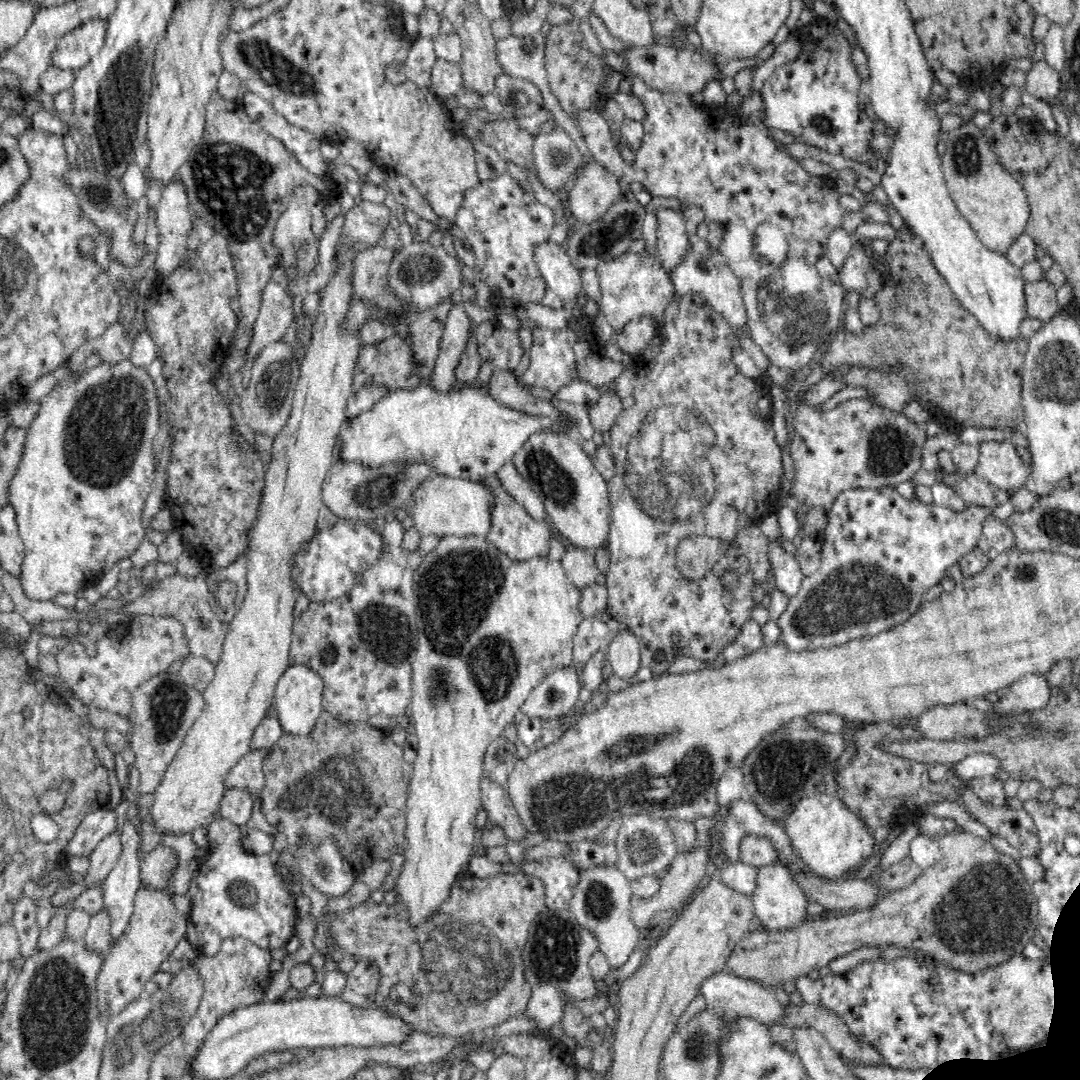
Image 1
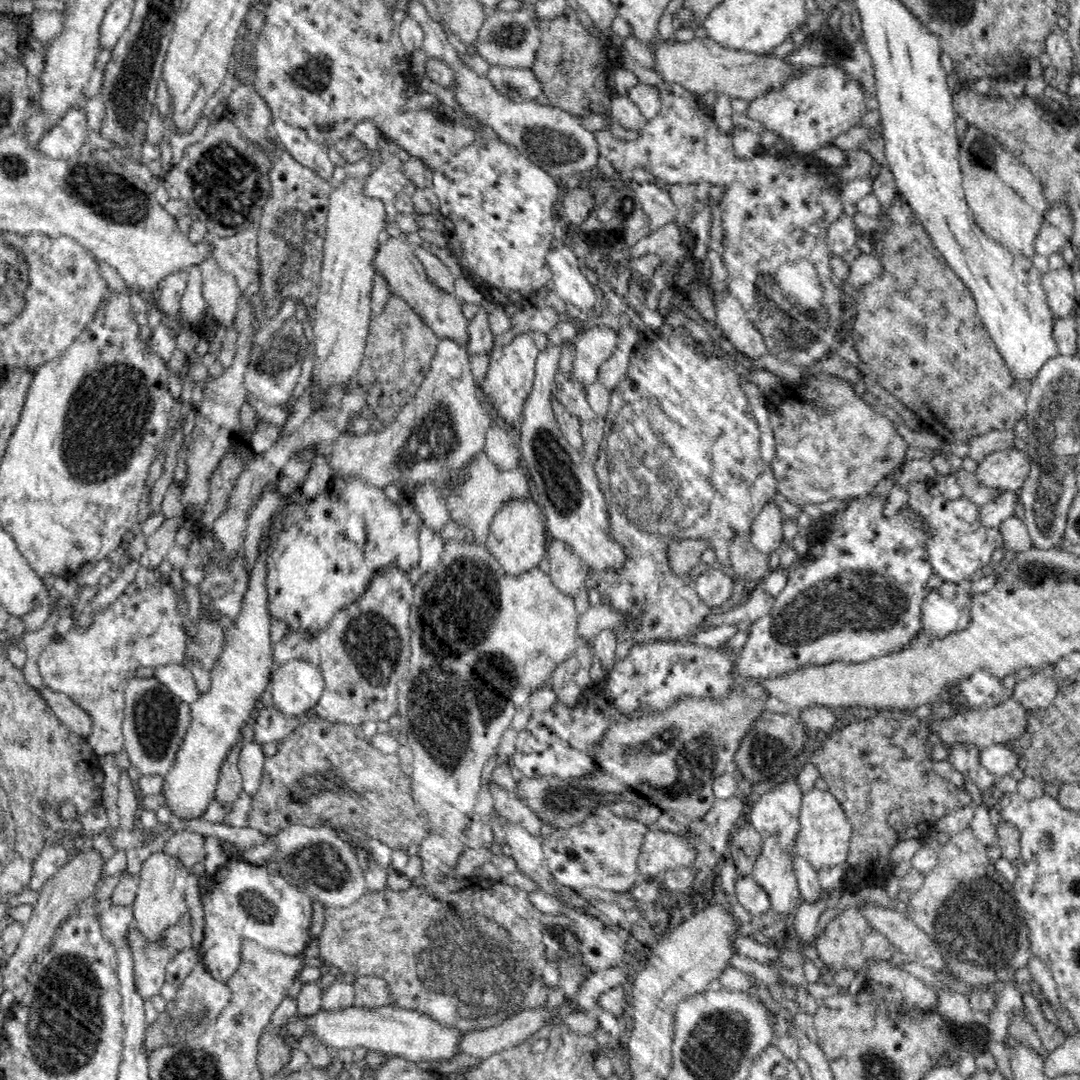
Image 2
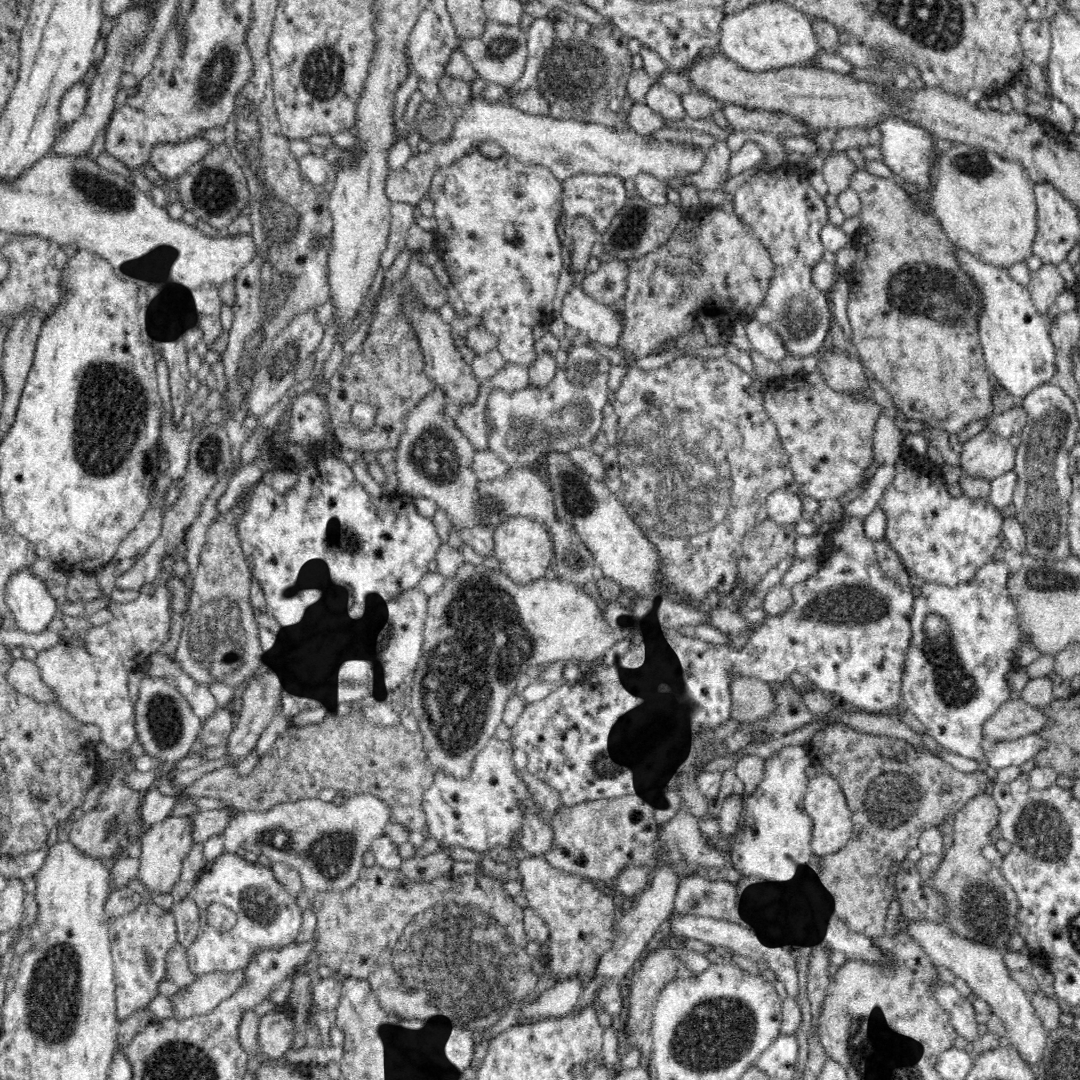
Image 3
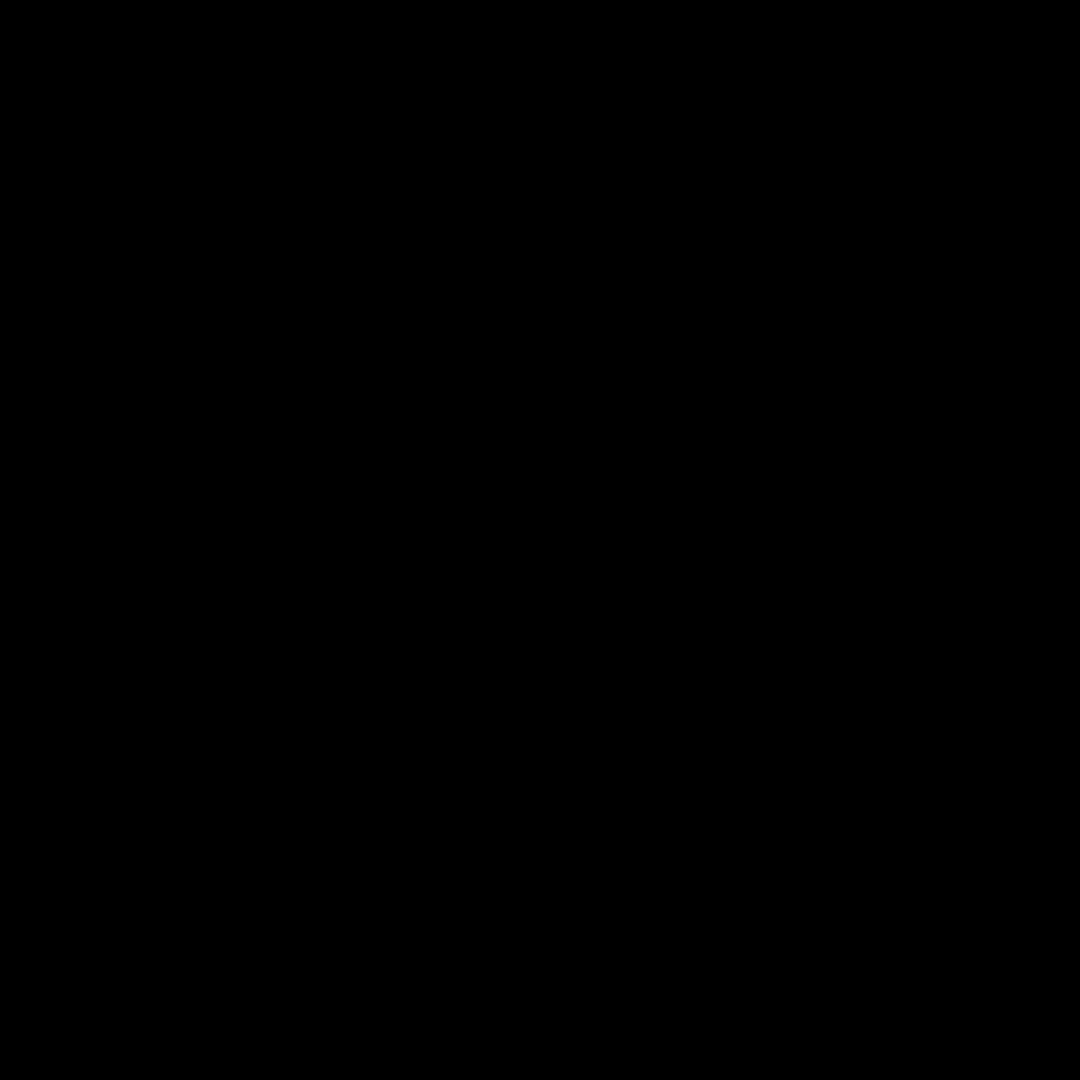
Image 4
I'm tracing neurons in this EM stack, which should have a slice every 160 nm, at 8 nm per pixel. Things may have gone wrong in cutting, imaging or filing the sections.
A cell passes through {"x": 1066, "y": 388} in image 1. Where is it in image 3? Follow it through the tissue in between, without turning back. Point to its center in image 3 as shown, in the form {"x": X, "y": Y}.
{"x": 1042, "y": 471}

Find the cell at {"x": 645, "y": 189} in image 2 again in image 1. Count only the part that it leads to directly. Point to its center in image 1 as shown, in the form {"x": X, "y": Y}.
{"x": 673, "y": 244}

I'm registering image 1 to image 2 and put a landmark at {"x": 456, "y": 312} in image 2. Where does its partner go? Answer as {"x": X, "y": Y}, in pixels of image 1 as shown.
{"x": 452, "y": 341}

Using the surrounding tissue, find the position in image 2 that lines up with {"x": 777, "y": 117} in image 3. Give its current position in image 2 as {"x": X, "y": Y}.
{"x": 781, "y": 109}

